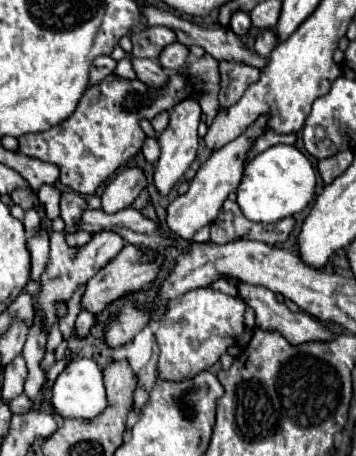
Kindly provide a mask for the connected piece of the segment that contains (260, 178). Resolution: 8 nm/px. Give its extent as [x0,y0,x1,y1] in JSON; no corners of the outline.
[236,144,316,224]

